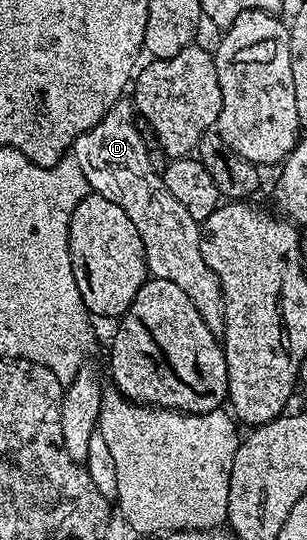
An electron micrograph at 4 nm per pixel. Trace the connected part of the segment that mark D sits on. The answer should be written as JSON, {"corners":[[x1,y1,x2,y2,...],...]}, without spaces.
{"corners":[[126,99,117,101,96,127,74,140,72,156,80,163,80,171,84,171,84,179,88,179,91,190,121,207,124,215,132,219,136,231,140,231,149,276,176,283,176,287,196,303,196,311,200,311,204,323,208,323,214,334,221,335,224,331,222,288,218,286,216,275,204,263,204,255,200,255,200,223,172,199,172,191,168,191,162,181,161,172,154,169,148,159,148,141,142,138,137,124,133,104]]}

